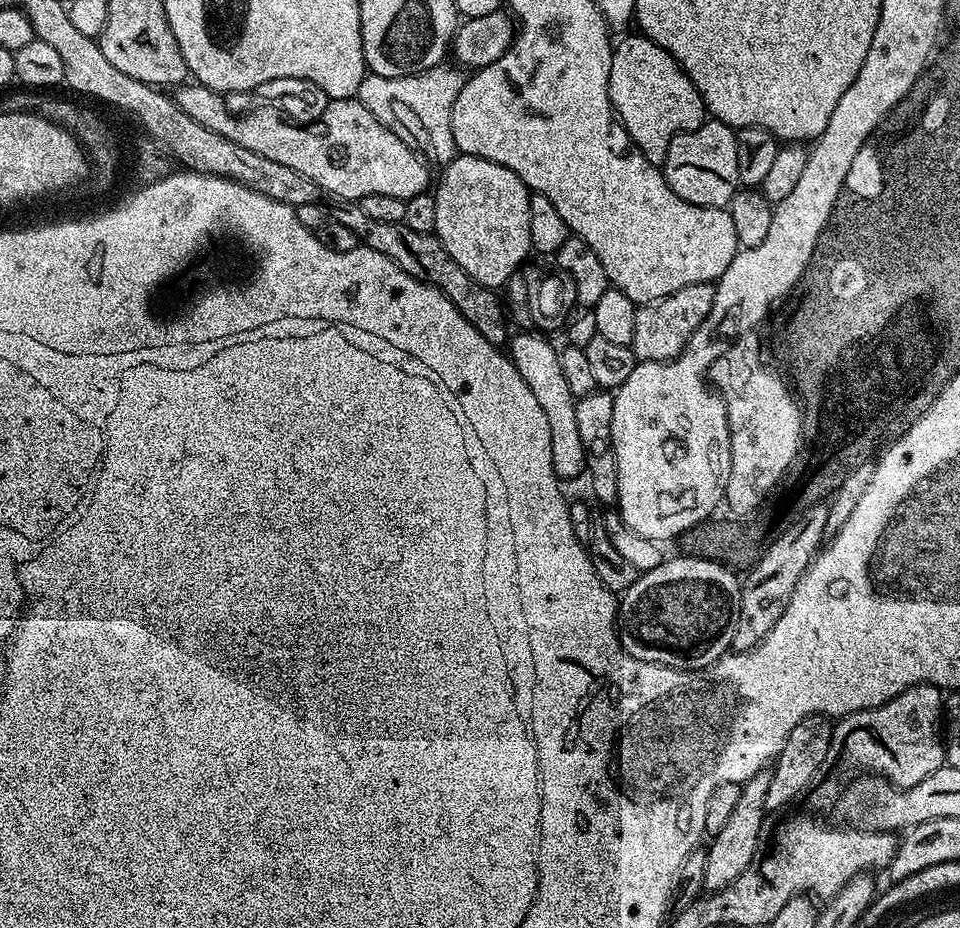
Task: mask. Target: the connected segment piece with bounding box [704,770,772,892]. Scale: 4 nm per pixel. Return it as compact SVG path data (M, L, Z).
M765 770L758 773L740 785L738 803L734 806L734 814L730 814L726 826L718 830L718 834L711 837L706 848L706 868L704 887L708 892L720 892L730 882L734 882L750 866L754 854L760 849L762 835L760 831L764 828L764 815L766 815L766 790L770 786L771 771Z

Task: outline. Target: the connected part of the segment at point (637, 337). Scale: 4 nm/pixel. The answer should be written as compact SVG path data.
M691 284L682 286L682 290L674 290L674 294L666 298L639 305L634 318L634 338L630 345L637 361L675 360L688 345L694 330L698 330L698 326L710 314L715 293L712 284Z

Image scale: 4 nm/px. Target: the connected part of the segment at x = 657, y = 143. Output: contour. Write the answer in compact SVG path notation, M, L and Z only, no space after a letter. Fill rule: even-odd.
M635 35L615 45L608 93L612 111L628 136L649 162L660 166L664 163L670 142L677 134L698 130L698 126L704 124L706 109L694 82L690 82L679 62L647 36Z

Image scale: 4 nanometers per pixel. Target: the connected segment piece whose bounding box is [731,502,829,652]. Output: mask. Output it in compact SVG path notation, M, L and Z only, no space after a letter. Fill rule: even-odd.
M825 503L808 507L795 523L776 536L778 538L769 546L761 560L747 571L741 583L739 622L732 639L733 651L745 652L758 644L785 613L794 582L801 580L823 545L827 518L829 514Z

